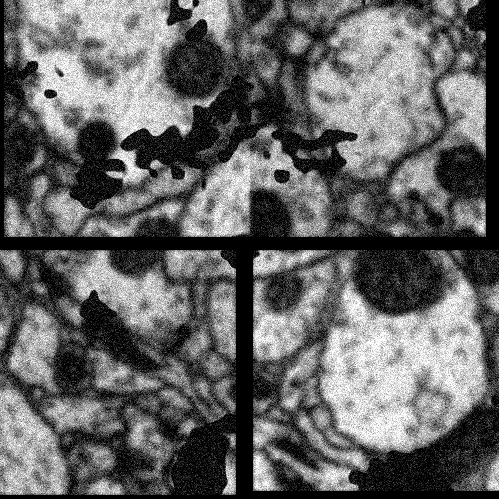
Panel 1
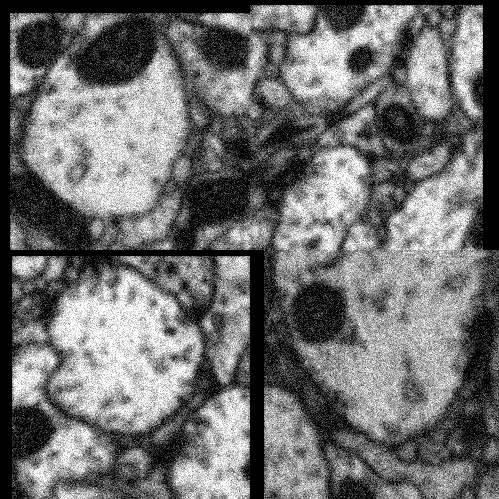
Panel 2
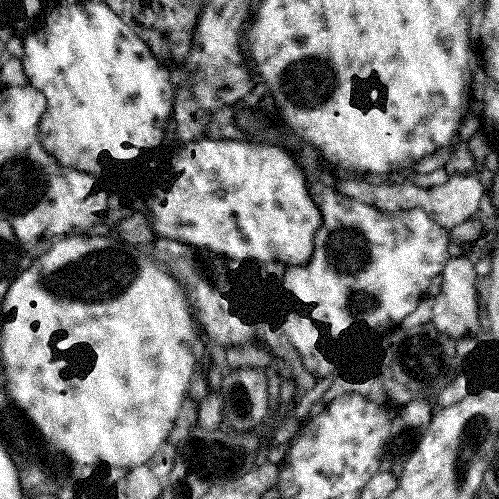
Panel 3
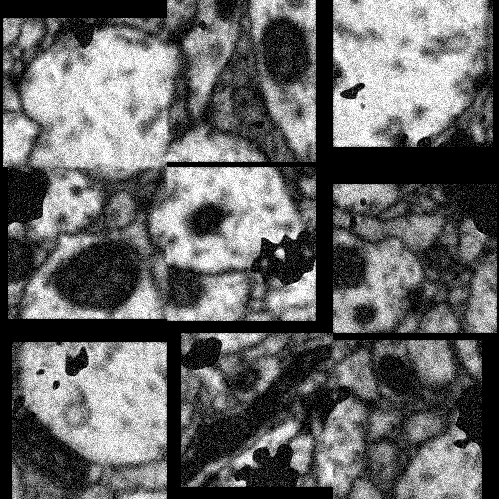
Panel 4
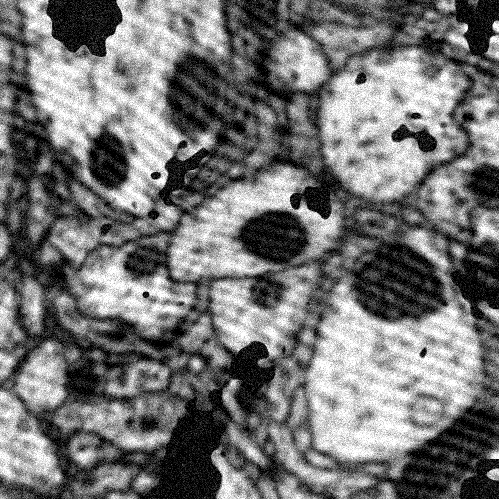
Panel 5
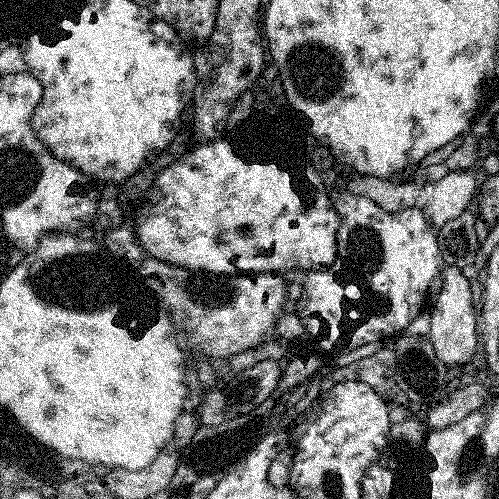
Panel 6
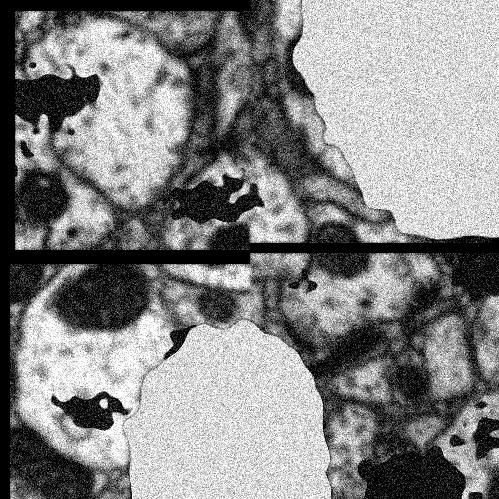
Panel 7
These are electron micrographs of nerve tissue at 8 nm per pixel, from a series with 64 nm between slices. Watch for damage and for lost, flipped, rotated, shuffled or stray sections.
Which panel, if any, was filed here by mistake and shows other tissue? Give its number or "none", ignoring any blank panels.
none

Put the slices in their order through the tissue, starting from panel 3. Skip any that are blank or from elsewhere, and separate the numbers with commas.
3, 6, 2, 4, 7, 1, 5

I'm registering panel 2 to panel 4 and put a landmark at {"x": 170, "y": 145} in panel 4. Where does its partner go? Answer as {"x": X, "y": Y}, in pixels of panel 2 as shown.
{"x": 206, "y": 403}

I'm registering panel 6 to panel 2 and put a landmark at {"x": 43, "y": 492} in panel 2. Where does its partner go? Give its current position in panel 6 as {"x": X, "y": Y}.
{"x": 30, "y": 239}

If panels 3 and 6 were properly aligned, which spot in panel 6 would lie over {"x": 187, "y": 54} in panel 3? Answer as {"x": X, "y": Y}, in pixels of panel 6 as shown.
{"x": 213, "y": 33}

